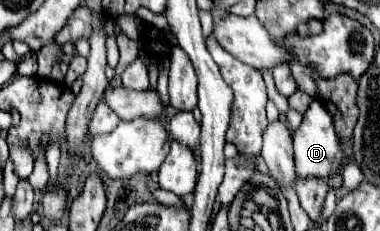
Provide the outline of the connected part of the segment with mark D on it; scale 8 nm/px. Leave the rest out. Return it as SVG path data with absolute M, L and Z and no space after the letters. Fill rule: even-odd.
M316 99L308 105L302 123L294 131L294 157L296 157L298 177L318 177L328 181L328 185L332 187L340 187L340 163L344 157L344 151L340 149L328 109L324 109L322 103L318 103ZM336 171L338 175L334 175Z

